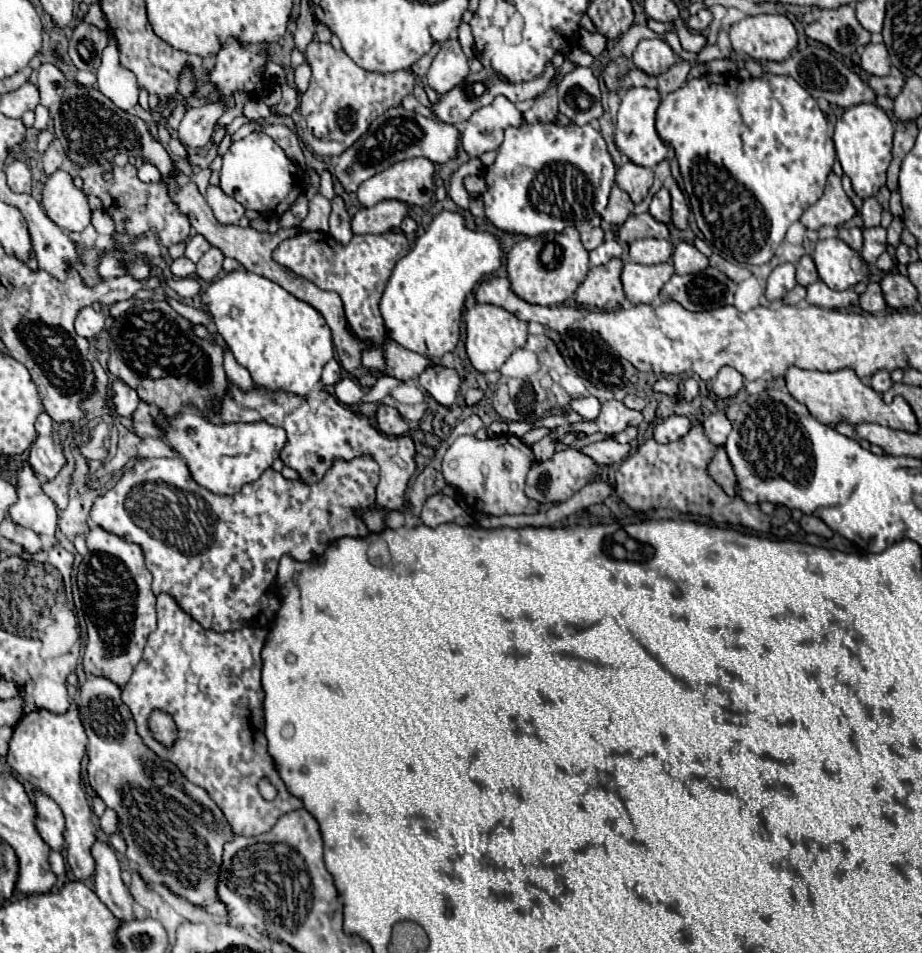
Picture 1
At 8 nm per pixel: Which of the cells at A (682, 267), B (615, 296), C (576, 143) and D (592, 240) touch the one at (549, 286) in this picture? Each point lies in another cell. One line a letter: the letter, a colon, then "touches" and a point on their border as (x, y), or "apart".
A: apart
B: touches (581, 282)
C: touches (546, 233)
D: touches (582, 243)

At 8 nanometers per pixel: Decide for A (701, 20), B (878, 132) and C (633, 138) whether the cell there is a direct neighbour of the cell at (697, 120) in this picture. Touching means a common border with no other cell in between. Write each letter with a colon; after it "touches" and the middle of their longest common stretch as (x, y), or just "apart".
A: apart
B: touches (833, 140)
C: touches (657, 130)

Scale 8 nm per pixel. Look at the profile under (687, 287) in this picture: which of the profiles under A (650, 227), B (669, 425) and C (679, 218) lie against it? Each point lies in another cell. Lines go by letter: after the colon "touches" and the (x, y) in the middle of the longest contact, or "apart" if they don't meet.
A: apart
B: apart
C: apart

